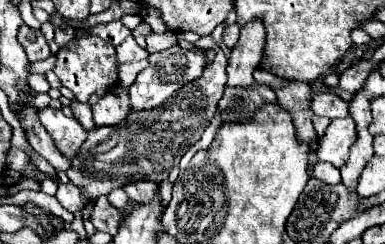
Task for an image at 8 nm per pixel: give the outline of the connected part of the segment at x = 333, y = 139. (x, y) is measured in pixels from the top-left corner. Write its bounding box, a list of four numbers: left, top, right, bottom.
[317,117,355,167]

